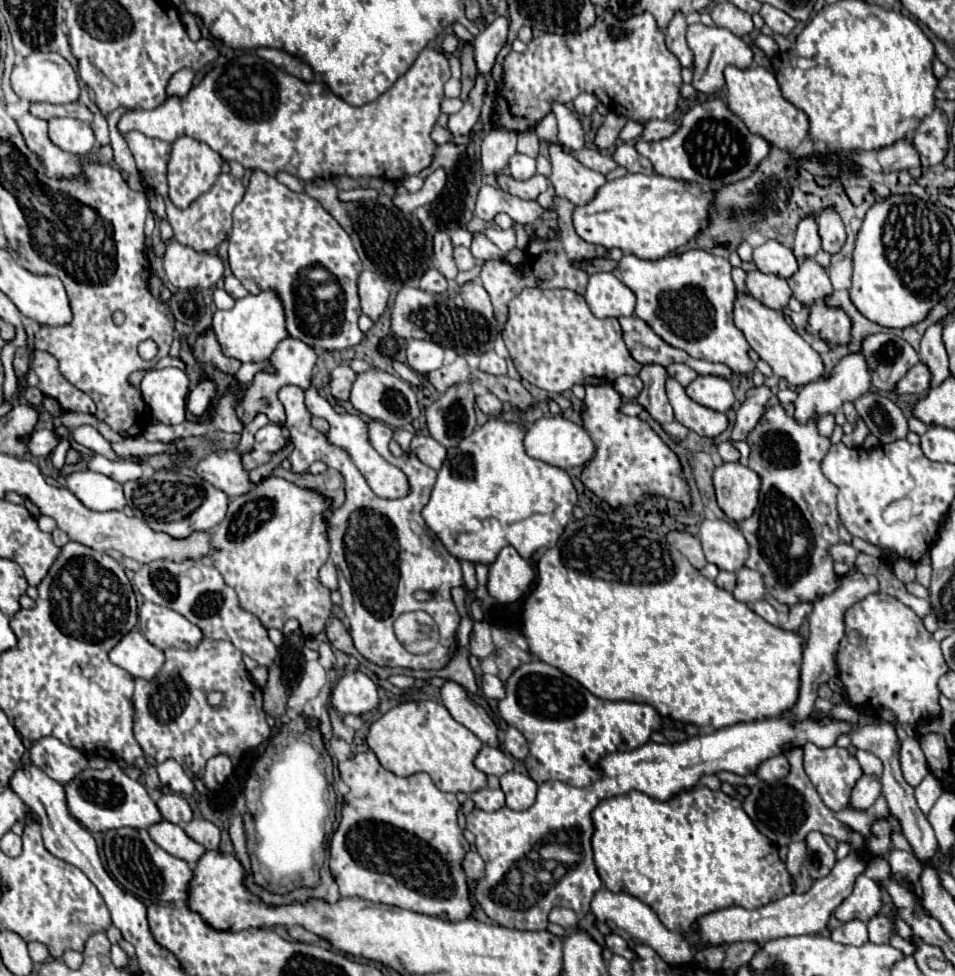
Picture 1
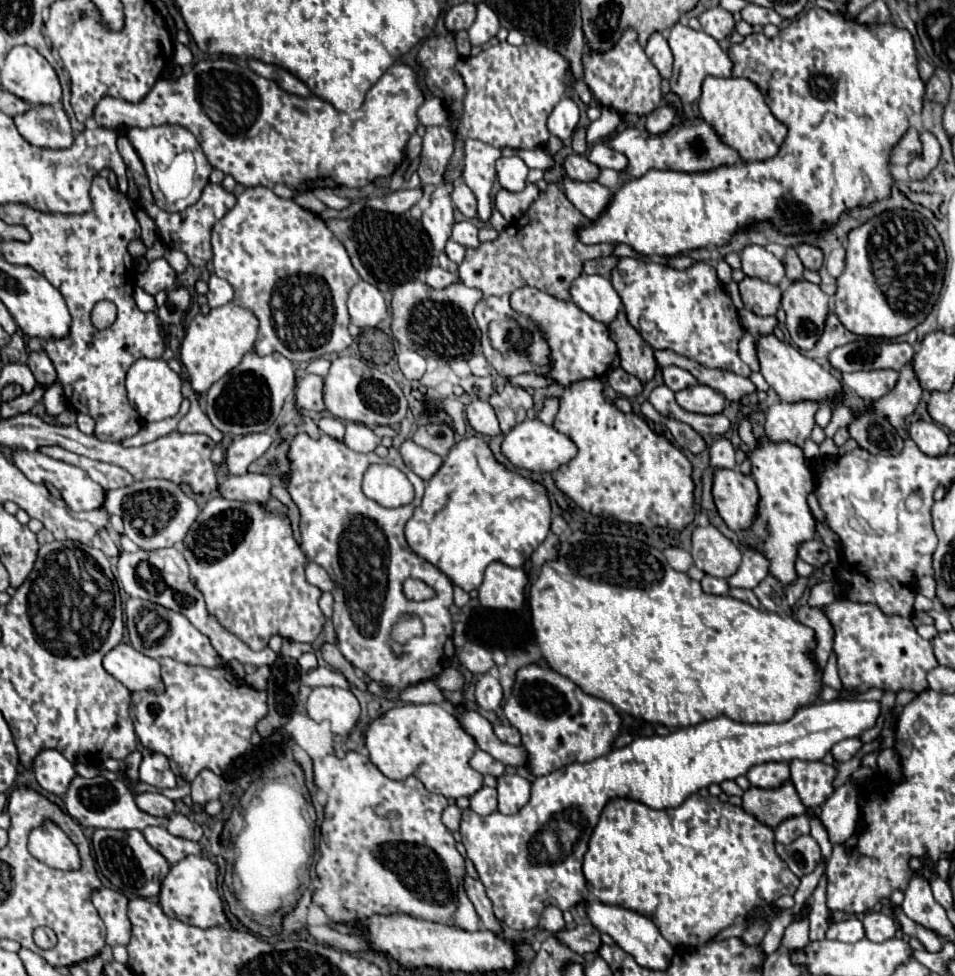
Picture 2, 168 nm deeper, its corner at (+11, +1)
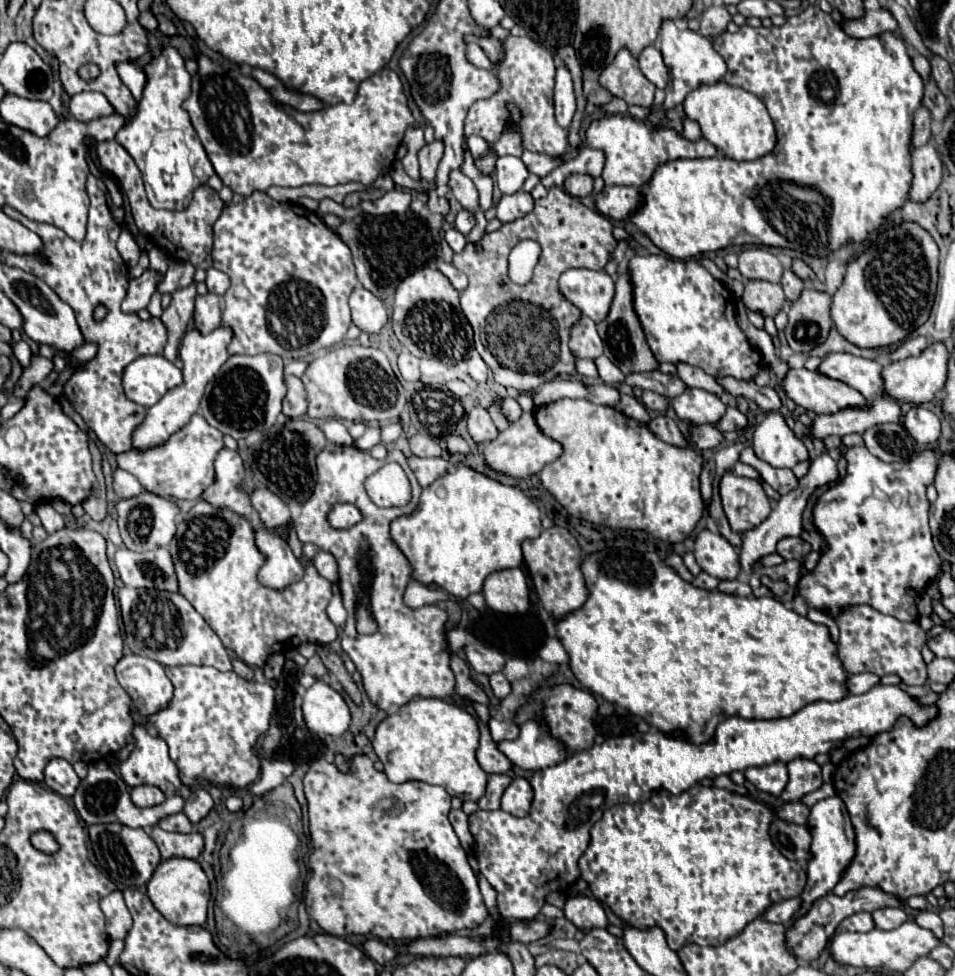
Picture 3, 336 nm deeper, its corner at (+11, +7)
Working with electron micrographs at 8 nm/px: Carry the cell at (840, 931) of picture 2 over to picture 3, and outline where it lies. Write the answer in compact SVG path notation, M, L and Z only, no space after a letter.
M858 912L854 916L848 916L846 920L840 922L838 930L846 930L846 932L870 932L874 930L874 920L870 912Z

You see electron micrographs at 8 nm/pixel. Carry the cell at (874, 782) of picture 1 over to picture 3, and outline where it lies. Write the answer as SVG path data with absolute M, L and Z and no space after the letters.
M840 796L818 800L812 806L812 812L808 818L808 828L812 832L812 848L810 850L812 850L814 858L808 862L808 882L800 894L802 904L800 904L800 910L796 912L796 918L804 916L810 910L810 904L814 904L814 900L818 900L820 896L824 896L826 892L830 892L836 886L844 868L854 858L854 828L846 814L846 832L844 832L844 810L846 810L846 806Z

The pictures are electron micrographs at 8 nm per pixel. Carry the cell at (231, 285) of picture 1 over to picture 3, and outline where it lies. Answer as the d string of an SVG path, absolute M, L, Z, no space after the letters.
M208 268L206 270L206 284L208 284L208 292L216 294L216 296L224 296L226 290L230 288L230 278L216 270L216 268Z

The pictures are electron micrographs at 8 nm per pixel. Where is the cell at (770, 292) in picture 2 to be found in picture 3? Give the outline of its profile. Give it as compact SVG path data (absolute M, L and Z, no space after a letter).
M748 280L742 302L748 310L760 312L762 316L776 316L786 306L786 296L782 284L766 280Z

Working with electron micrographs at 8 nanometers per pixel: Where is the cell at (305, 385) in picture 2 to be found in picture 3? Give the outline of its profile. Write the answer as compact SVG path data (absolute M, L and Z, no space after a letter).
M286 376L286 384L288 384L288 394L286 394L282 412L288 418L300 418L308 410L308 398L306 398L304 382L298 376Z

